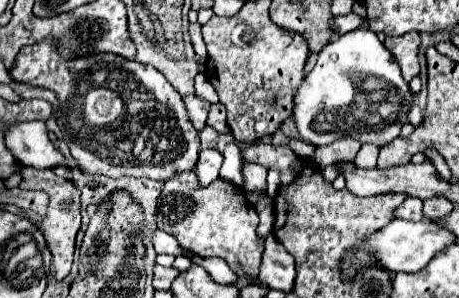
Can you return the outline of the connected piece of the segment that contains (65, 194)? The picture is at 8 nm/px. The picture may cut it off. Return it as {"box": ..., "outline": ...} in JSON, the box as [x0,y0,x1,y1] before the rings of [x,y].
{"box":[19,167,81,279],"outline":[[[23,167],[21,175],[23,175],[23,181],[19,185],[21,189],[41,189],[41,191],[45,191],[49,195],[49,209],[47,209],[47,217],[43,221],[43,235],[45,235],[47,245],[49,245],[51,255],[53,255],[53,265],[55,265],[53,277],[63,279],[71,269],[73,251],[75,251],[75,235],[77,235],[77,231],[81,227],[79,189],[67,179],[57,181],[57,175],[51,169],[39,171],[39,169],[33,169],[33,167]]]}

